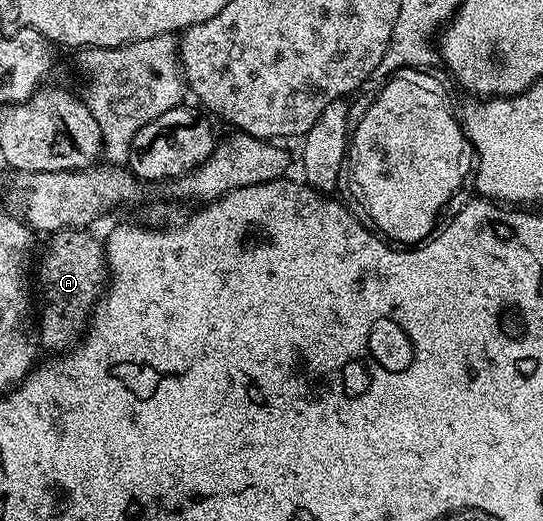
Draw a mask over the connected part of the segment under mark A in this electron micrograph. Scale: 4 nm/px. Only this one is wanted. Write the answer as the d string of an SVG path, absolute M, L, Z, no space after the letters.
M73 228L70 230L58 230L47 239L48 247L44 255L39 255L38 265L34 270L34 286L40 289L40 302L38 298L38 310L40 306L40 318L38 314L38 342L48 352L67 352L81 341L87 327L89 318L92 317L92 309L100 301L108 278L108 262L104 258L104 242L92 235L88 228Z

